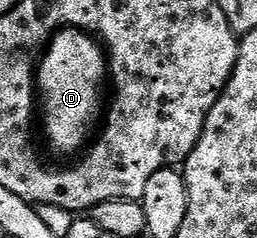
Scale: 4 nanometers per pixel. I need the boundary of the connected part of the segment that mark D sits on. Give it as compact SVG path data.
M63 28L55 34L38 66L36 96L40 101L40 124L42 120L46 136L56 151L81 153L87 147L95 131L94 123L97 120L99 123L104 108L102 79L105 81L107 76L108 57L95 37L78 28Z

